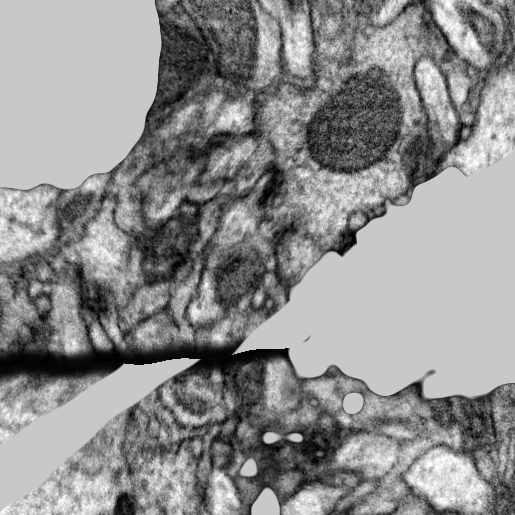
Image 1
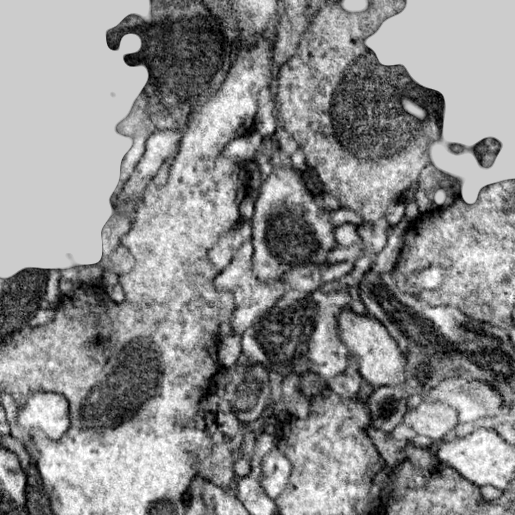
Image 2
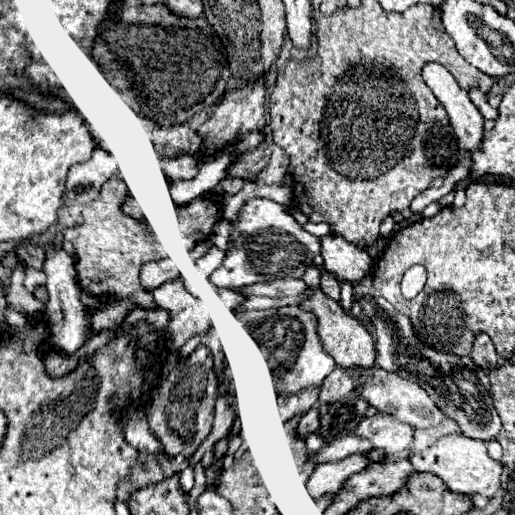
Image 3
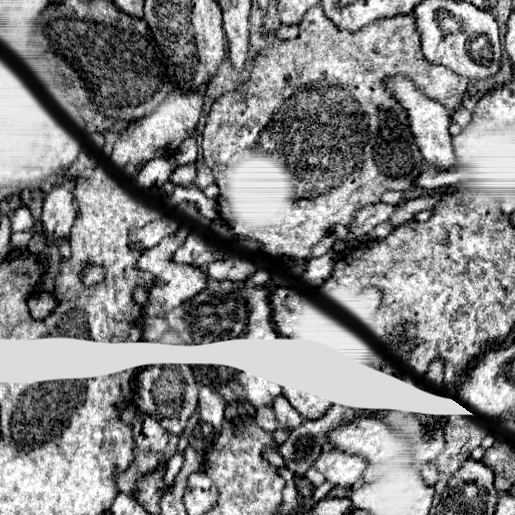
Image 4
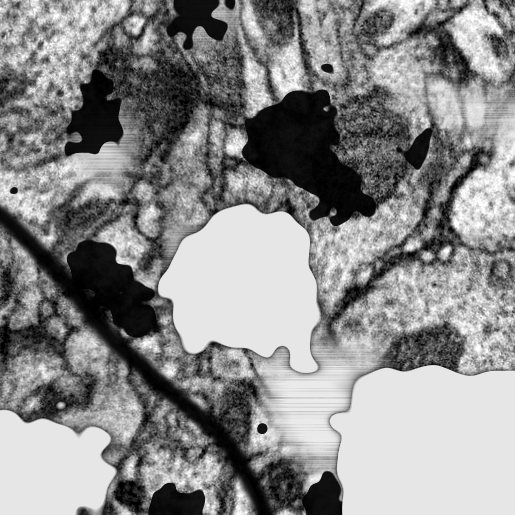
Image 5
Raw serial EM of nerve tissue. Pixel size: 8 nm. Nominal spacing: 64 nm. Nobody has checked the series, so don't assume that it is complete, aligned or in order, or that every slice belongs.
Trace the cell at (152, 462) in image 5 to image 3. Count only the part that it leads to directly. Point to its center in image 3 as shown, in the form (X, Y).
(163, 507)

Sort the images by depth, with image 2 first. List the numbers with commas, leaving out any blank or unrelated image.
2, 4, 3, 1, 5

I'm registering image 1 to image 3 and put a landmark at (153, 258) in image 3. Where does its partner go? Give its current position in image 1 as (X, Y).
(148, 280)

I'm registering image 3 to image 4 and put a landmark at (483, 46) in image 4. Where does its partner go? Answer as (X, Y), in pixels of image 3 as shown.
(509, 49)

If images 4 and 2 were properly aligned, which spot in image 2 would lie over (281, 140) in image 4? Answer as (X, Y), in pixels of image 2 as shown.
(354, 102)

